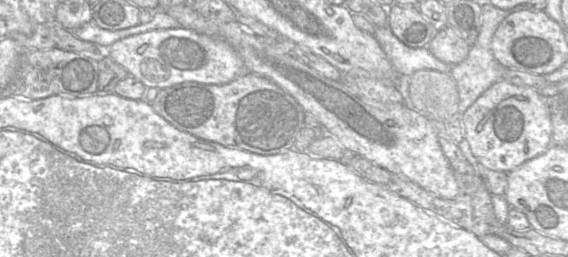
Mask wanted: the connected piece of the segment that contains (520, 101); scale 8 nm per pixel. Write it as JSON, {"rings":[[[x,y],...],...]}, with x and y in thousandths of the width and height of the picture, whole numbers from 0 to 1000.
{"rings":[[[891,311],[856,350],[812,451],[812,479],[819,549],[808,564],[835,654],[842,630],[864,661],[900,669],[972,564],[972,479],[958,381],[938,342]]]}

